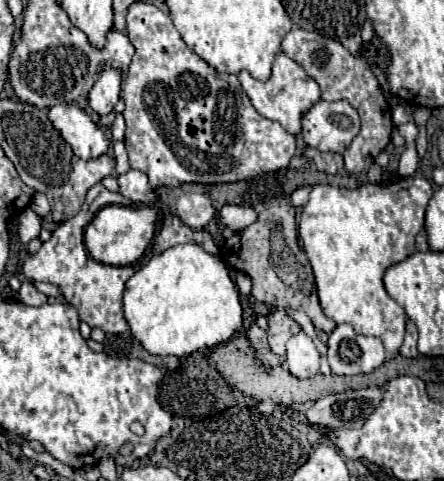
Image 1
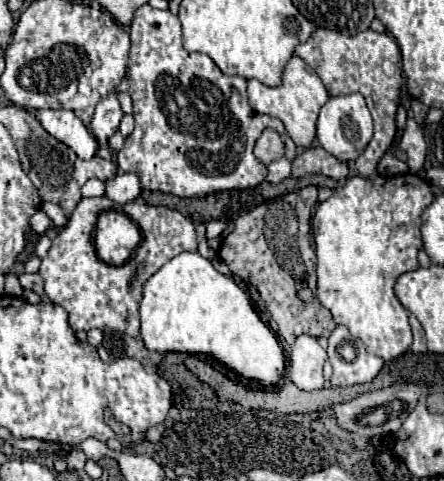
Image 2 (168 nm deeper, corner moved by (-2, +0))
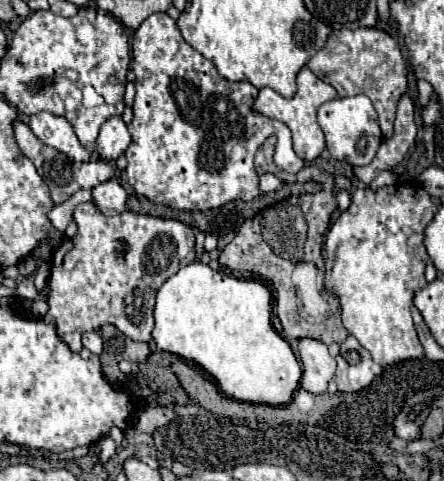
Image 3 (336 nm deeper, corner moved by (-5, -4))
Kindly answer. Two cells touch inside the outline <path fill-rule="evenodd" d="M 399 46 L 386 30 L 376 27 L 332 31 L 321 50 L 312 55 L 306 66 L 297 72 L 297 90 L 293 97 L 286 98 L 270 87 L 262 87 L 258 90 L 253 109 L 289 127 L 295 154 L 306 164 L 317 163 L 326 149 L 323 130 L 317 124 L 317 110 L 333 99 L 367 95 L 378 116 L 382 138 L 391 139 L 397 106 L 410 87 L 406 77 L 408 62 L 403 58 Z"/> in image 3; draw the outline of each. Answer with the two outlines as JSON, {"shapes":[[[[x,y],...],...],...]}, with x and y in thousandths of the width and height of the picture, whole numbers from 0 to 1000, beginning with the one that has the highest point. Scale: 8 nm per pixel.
{"shapes":[[[[847,56],[761,60],[739,73],[732,94],[689,133],[723,168],[752,181],[761,204],[827,198],[851,241],[865,291],[881,289],[885,281],[894,220],[923,181],[914,160],[919,129],[908,121],[899,96],[869,62]]],[[[682,137],[667,158],[667,193],[655,204],[644,204],[622,193],[608,181],[590,181],[581,187],[570,227],[599,243],[624,247],[651,264],[658,277],[658,306],[664,320],[689,341],[714,339],[730,310],[734,310],[732,285],[721,260],[714,258],[714,229],[727,214],[761,204],[752,181],[730,173],[707,156],[691,137]]]]}

